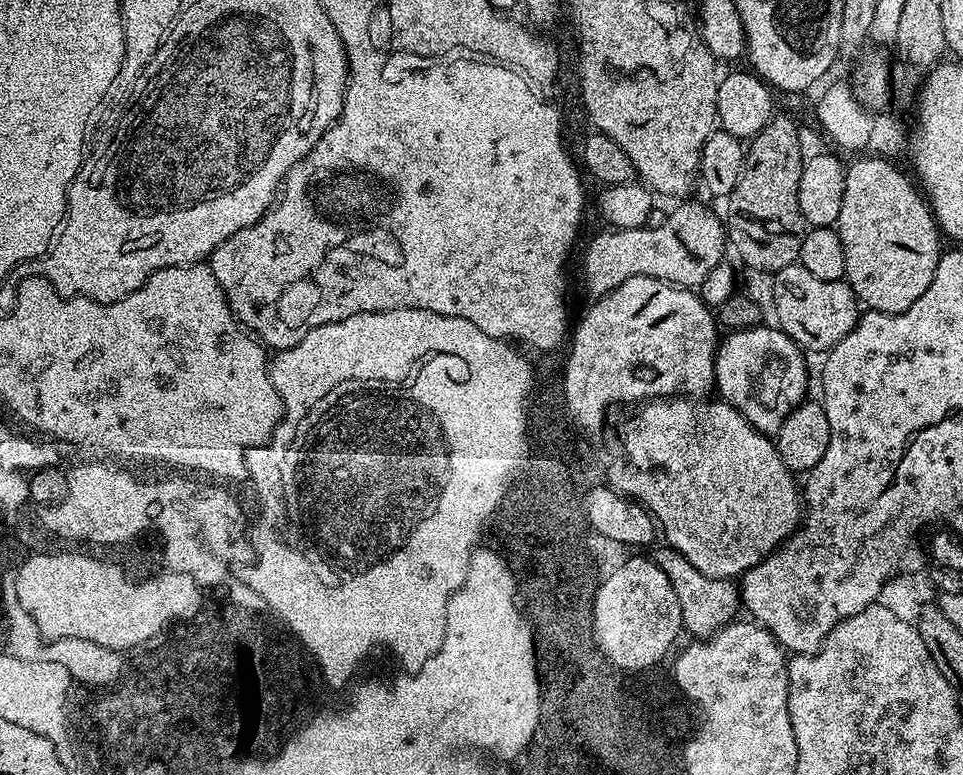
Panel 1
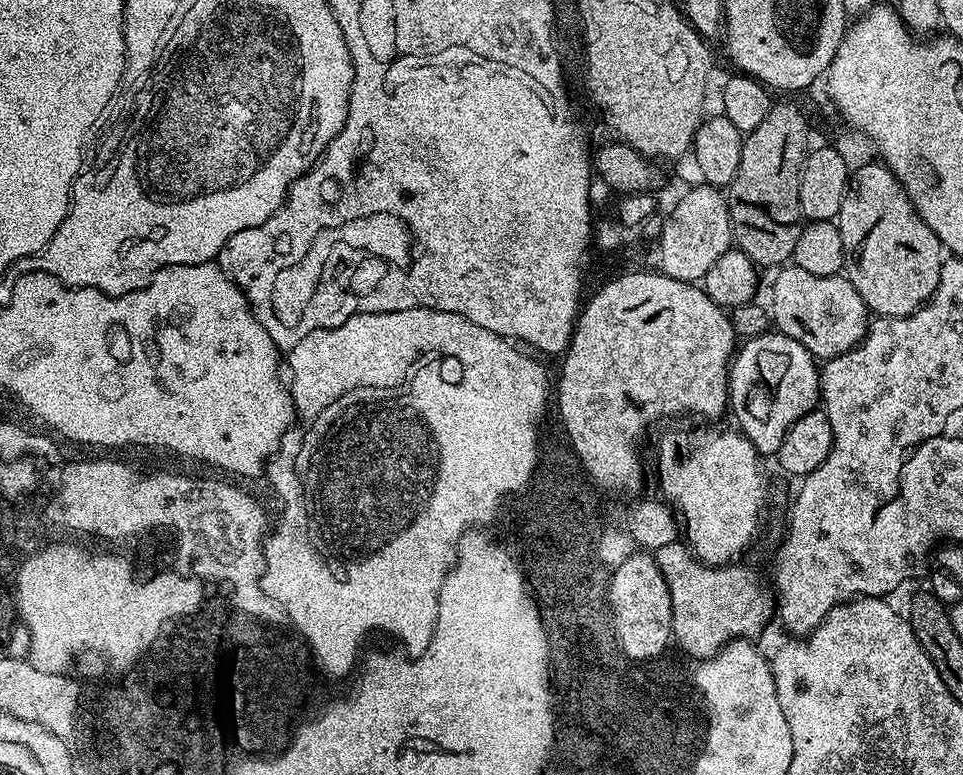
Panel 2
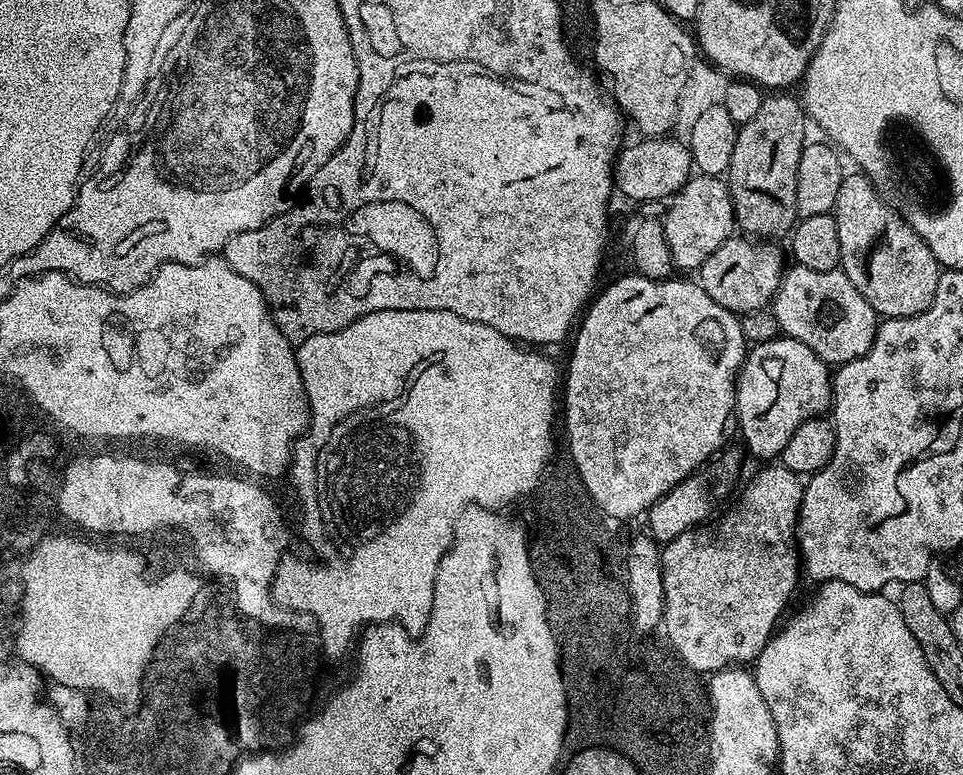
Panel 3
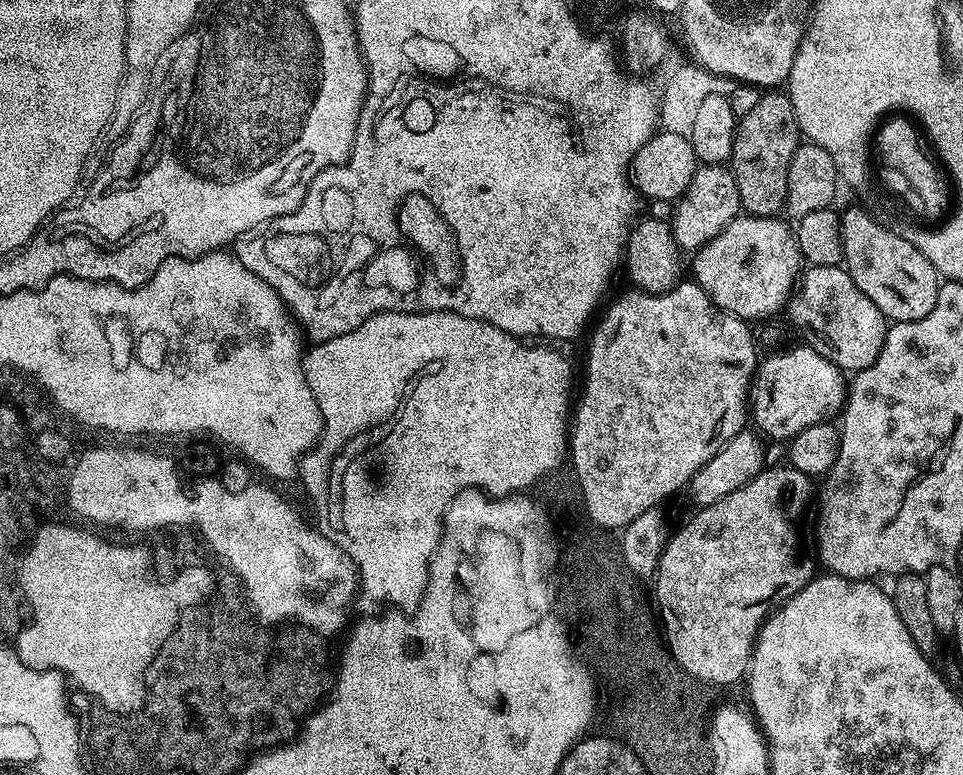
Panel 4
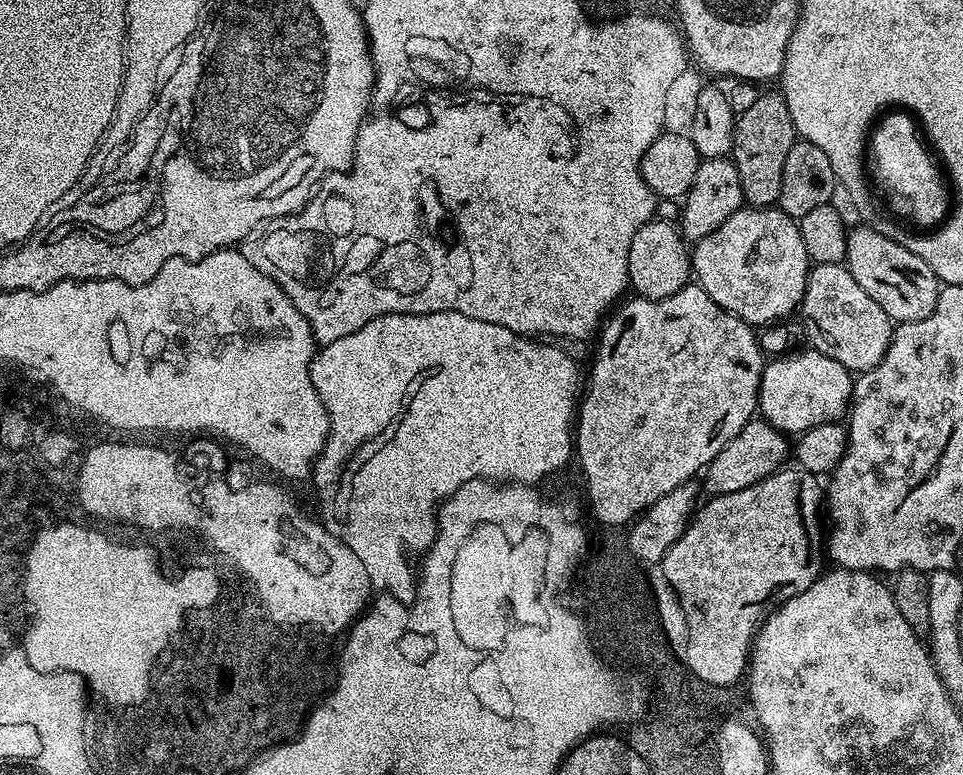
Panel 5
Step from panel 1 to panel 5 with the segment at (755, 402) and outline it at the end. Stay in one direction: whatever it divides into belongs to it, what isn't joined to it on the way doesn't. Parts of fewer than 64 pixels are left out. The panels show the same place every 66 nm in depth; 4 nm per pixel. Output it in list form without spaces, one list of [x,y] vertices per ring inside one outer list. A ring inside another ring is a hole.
[[[807,351],[797,356],[785,354],[769,359],[760,379],[759,415],[767,424],[785,434],[799,434],[814,426],[835,424],[843,421],[850,411],[853,373],[842,366],[842,362],[826,358],[826,354]]]

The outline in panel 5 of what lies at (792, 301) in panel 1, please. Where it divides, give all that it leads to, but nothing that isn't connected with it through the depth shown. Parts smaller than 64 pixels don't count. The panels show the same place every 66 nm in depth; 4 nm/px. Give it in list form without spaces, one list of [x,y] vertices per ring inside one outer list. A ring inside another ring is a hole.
[[[818,264],[809,271],[798,316],[804,319],[804,328],[808,331],[809,342],[812,343],[809,345],[815,351],[826,354],[826,358],[842,362],[842,366],[846,366],[853,374],[868,372],[878,366],[892,341],[894,321],[888,317],[886,310],[882,310],[882,306],[878,306],[878,302],[874,302],[874,298],[870,298],[870,294],[866,294],[866,290],[862,290],[862,286],[858,286],[858,282],[854,282],[844,264]]]

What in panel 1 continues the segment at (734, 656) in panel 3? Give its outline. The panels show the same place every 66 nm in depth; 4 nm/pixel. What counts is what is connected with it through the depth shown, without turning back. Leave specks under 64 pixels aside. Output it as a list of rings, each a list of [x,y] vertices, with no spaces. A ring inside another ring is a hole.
[[[667,546],[659,547],[651,549],[653,552],[650,552],[650,558],[658,566],[658,570],[662,570],[662,574],[666,574],[666,578],[670,578],[670,586],[674,586],[674,594],[678,598],[680,607],[680,622],[683,631],[689,632],[689,637],[710,637],[719,628],[725,628],[726,625],[737,619],[736,608],[738,612],[741,607],[740,593],[732,580],[710,578],[706,574],[694,570],[694,566],[690,566],[690,562],[686,562],[686,558],[682,558],[682,554],[678,554],[678,550]]]

